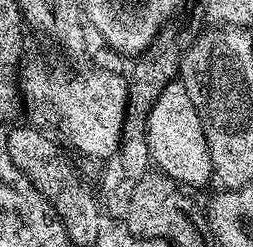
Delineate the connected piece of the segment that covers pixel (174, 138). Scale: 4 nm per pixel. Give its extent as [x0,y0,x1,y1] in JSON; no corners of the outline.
[148,80,214,187]

